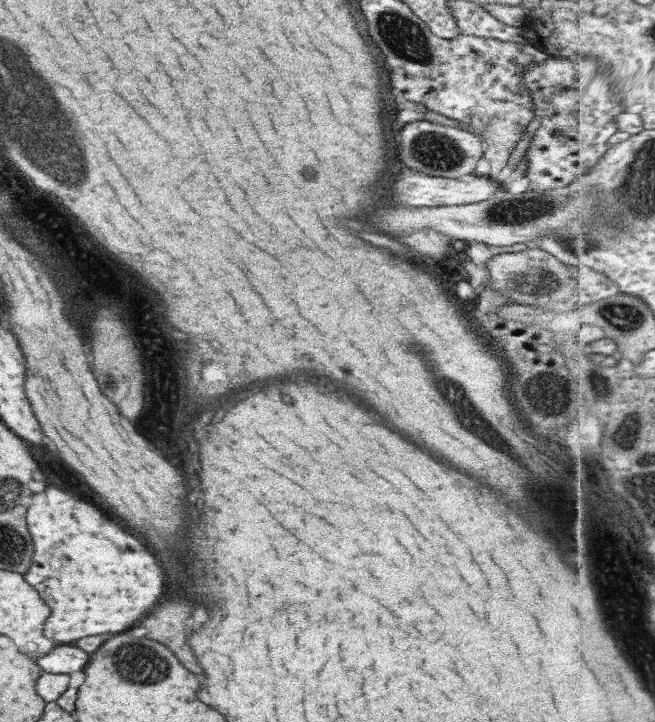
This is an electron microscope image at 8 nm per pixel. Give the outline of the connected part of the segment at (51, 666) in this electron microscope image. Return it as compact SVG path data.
M55 646L50 654L38 658L38 666L54 674L70 675L72 670L84 670L86 664L88 664L88 654L85 650L74 646Z

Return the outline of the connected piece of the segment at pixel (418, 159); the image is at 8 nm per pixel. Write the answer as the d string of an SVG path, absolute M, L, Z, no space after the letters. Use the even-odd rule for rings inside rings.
M427 120L407 123L400 130L400 148L398 158L412 170L428 176L458 179L459 176L474 175L476 162L484 156L484 143L480 141L480 135L473 132L463 131L460 128L445 127L444 124L433 124Z

